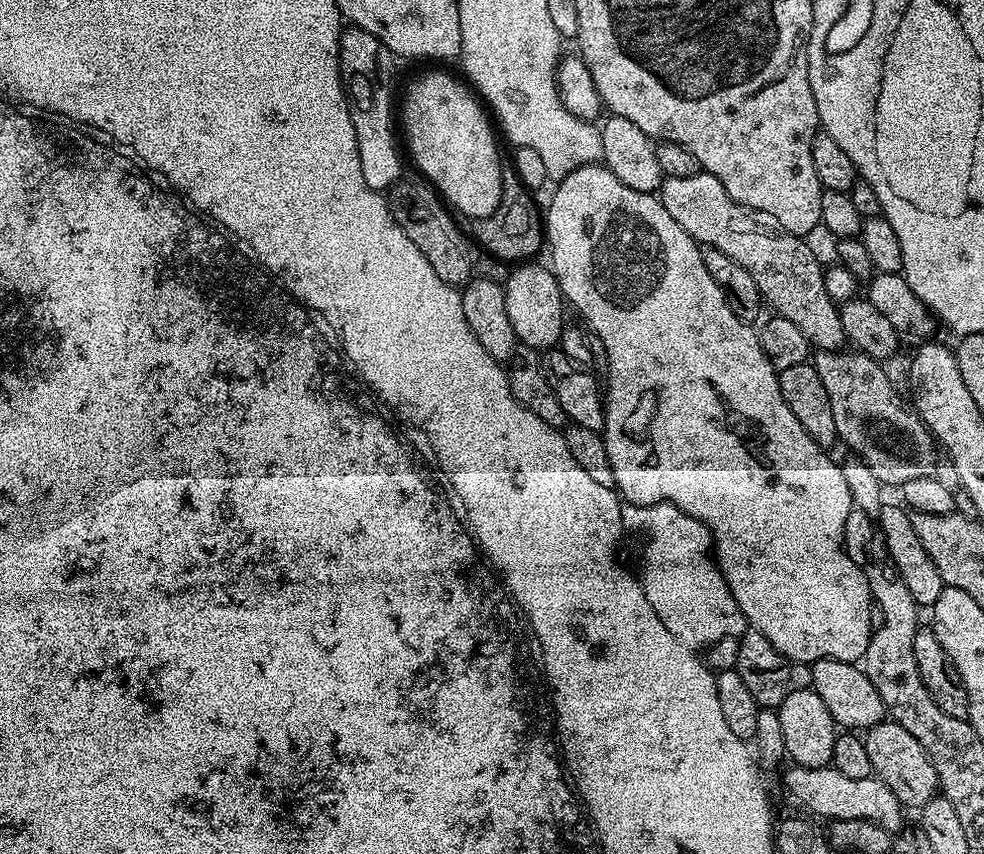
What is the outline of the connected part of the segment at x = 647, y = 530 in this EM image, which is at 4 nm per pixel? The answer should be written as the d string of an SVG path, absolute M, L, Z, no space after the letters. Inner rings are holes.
M668 501L649 507L623 503L620 518L625 531L636 530L648 536L647 564L640 581L650 606L679 641L701 650L726 637L739 639L746 633L747 620L716 564L712 535L704 524Z

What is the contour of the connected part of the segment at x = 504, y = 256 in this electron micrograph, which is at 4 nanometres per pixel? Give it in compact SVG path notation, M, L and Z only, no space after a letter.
M515 167L504 168L502 178L502 198L494 210L486 218L475 221L476 236L474 240L487 255L496 257L505 262L528 262L543 249L546 244L546 232L542 227L542 212L532 195L526 190L526 186L516 177Z

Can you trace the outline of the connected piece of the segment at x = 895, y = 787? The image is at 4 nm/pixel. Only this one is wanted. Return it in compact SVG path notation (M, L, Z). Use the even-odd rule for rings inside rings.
M886 718L867 729L862 739L876 779L881 780L900 799L905 809L919 810L937 795L940 779L934 770L934 762L930 762L926 750L922 750L918 738L914 738L910 730L902 730L900 724Z

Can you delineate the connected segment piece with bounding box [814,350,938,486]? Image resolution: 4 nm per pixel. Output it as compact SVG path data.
M855 350L817 351L815 356L818 378L822 378L822 386L826 386L836 435L842 444L868 464L875 478L884 486L903 486L911 480L931 477L938 445L924 421L906 403L905 397L903 400L892 389L884 373L885 365Z

